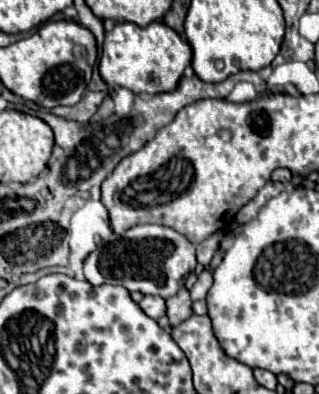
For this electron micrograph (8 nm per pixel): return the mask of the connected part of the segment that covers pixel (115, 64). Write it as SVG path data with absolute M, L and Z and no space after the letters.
M121 22L105 34L99 74L109 88L125 86L135 94L159 94L177 86L183 70L191 64L191 56L191 46L163 22L151 22L145 28L131 22Z

